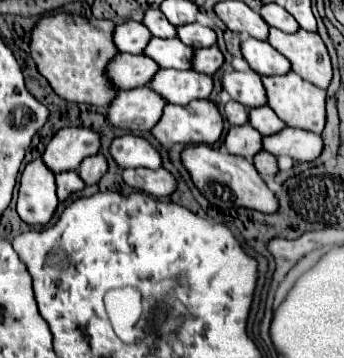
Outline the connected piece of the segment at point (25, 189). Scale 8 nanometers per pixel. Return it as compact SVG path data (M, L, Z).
M43 159L31 161L19 181L17 213L29 225L45 225L59 205L55 173Z

